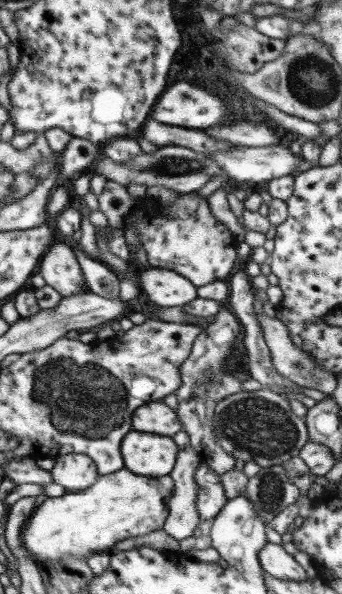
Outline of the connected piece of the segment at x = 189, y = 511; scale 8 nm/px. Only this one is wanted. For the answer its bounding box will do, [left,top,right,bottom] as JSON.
[163,445,202,541]

